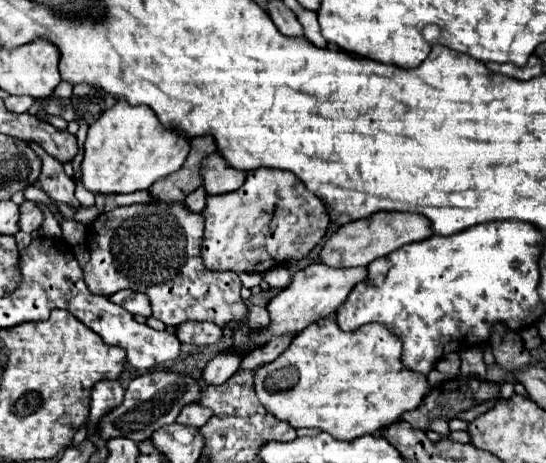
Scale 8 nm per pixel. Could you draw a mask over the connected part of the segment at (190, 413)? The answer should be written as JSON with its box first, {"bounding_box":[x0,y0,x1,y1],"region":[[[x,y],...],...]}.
{"bounding_box":[178,404,210,426],"region":[[[188,404],[182,408],[182,412],[178,414],[178,424],[184,424],[184,426],[204,426],[206,420],[210,418],[210,410],[200,406],[200,404]]]}

